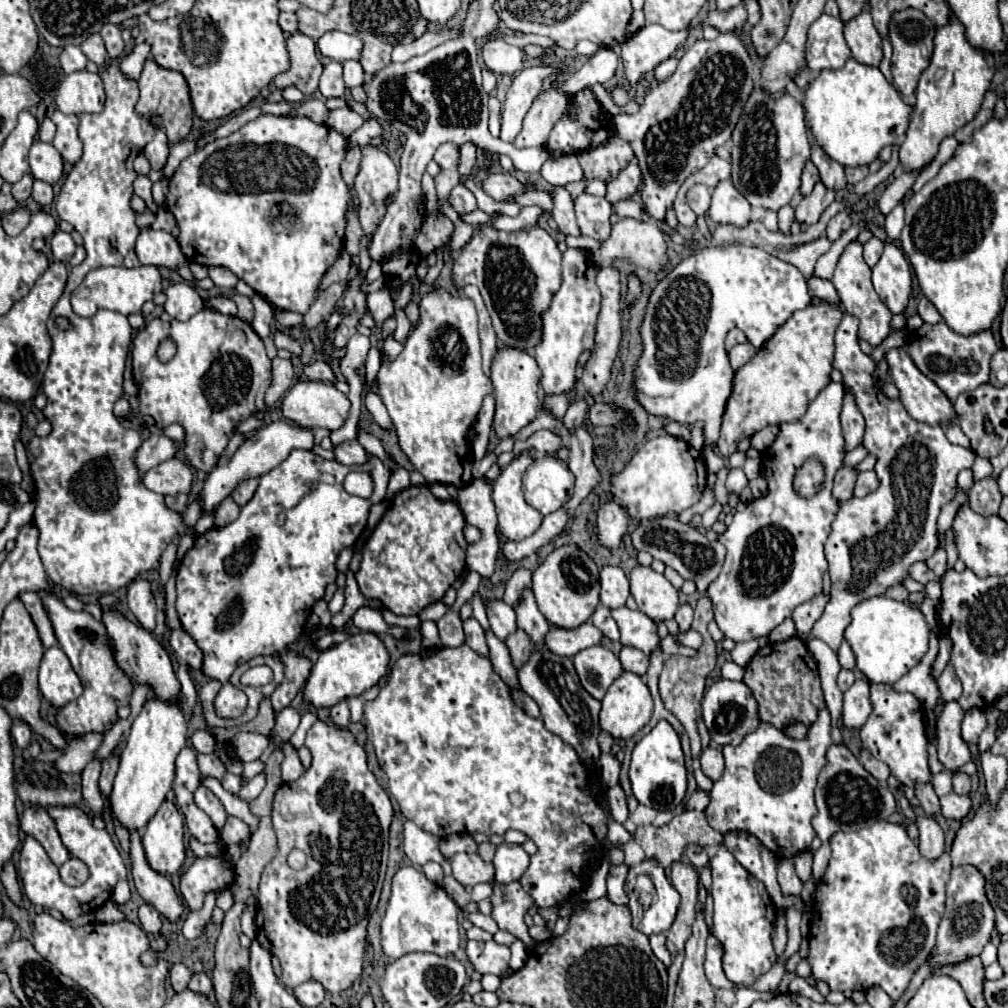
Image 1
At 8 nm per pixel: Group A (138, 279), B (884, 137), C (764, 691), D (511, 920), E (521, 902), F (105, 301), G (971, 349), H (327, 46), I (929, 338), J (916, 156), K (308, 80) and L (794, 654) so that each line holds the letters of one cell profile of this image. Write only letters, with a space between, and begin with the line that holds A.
A F
B
C L
D E
G I
H
J
K

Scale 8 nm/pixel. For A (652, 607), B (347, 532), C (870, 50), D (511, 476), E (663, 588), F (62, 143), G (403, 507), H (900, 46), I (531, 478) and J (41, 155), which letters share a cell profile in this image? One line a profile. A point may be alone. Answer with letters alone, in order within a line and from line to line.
A E
B
C
D
F
G
H
I
J

